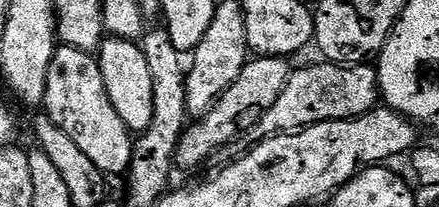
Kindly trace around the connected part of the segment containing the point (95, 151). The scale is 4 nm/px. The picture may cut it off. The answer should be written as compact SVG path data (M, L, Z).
M58 45L48 68L44 111L49 118L79 144L82 152L90 158L106 176L124 175L133 159L134 135L119 120L111 96L107 96L107 84L103 84L103 72L96 57L90 51Z

